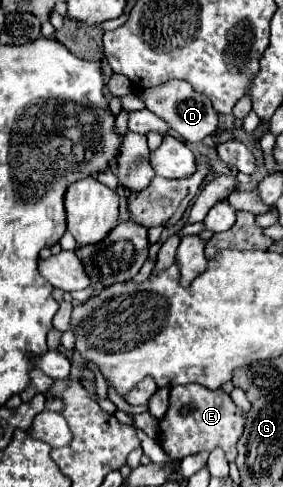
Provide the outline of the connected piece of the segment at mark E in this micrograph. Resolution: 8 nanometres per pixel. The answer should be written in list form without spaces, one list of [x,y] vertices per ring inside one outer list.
[[[201,384],[173,386],[169,392],[169,410],[163,420],[159,420],[159,444],[169,458],[185,458],[197,452],[211,452],[223,448],[229,462],[235,462],[235,444],[243,434],[243,412],[235,406],[231,396],[221,388],[209,390]]]

